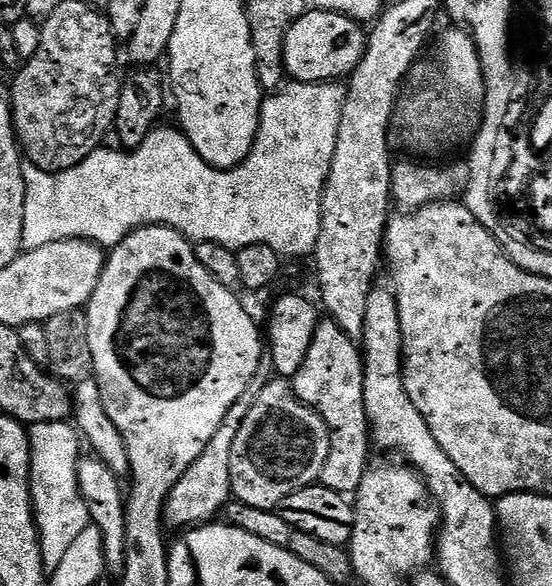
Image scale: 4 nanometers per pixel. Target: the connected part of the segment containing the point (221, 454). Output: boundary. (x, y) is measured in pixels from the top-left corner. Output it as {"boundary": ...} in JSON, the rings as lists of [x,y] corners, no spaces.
{"boundary":[[[262,368],[247,384],[243,396],[227,408],[227,416],[223,416],[223,424],[219,424],[219,429],[215,431],[215,436],[207,440],[207,448],[199,452],[195,464],[179,476],[179,480],[171,488],[171,492],[165,501],[163,511],[163,522],[166,527],[174,526],[177,532],[184,532],[194,526],[203,526],[214,521],[216,514],[220,515],[225,507],[229,505],[233,498],[233,489],[231,488],[231,448],[235,445],[235,436],[239,436],[239,428],[243,428],[243,420],[247,420],[247,412],[251,412],[251,404],[263,392],[263,388],[271,380],[271,374],[268,369]]]}

